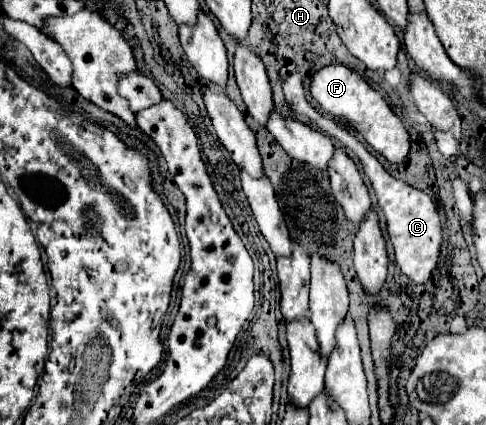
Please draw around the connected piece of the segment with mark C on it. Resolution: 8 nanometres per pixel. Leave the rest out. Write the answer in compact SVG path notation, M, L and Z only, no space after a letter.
M296 72L292 74L286 82L284 82L284 94L286 94L286 102L292 106L294 112L304 114L310 118L310 122L316 124L316 128L320 128L324 134L336 138L344 148L352 150L362 166L366 176L372 182L372 188L378 196L378 204L384 210L384 216L388 220L388 234L390 234L390 242L394 246L396 252L396 264L400 266L400 270L414 280L416 284L426 284L426 280L432 276L432 272L436 270L438 262L440 262L440 246L442 246L442 226L440 226L440 216L436 210L436 204L432 202L432 198L428 194L424 194L422 190L416 190L408 184L404 184L402 180L396 180L394 176L390 176L384 166L378 162L378 158L374 154L370 154L366 150L366 146L352 134L348 132L342 124L338 124L336 120L332 120L330 116L320 114L314 104L308 102L306 98L306 90L304 90L304 82L302 76Z

